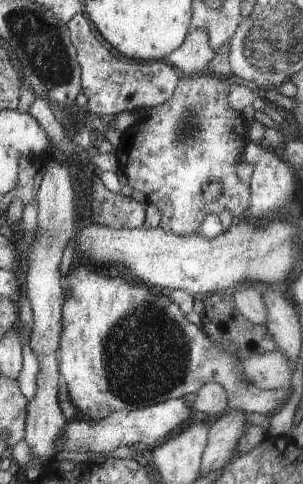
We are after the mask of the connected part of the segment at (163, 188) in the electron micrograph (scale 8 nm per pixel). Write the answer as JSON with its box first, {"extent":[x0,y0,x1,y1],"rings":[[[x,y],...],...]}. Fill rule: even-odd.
{"extent":[115,71,250,235],"rings":[[[209,71],[207,73],[202,73],[200,75],[192,75],[192,76],[186,76],[184,75],[180,81],[180,85],[177,86],[176,93],[173,95],[172,98],[169,99],[168,102],[162,103],[160,106],[156,106],[152,108],[151,112],[148,112],[146,116],[144,117],[139,117],[136,122],[134,122],[133,125],[131,125],[128,129],[126,129],[124,132],[121,133],[121,142],[119,143],[118,147],[115,149],[115,154],[118,160],[118,165],[119,165],[119,172],[124,173],[128,176],[128,183],[132,189],[136,191],[142,192],[146,197],[148,197],[148,202],[156,205],[158,207],[158,211],[160,211],[162,217],[161,217],[161,222],[160,222],[160,227],[164,228],[166,231],[172,231],[173,233],[176,233],[176,235],[194,235],[198,233],[198,230],[201,229],[202,222],[204,222],[204,217],[206,217],[206,209],[208,209],[208,205],[206,205],[206,201],[202,199],[202,187],[206,185],[206,183],[212,183],[212,181],[222,181],[222,195],[218,197],[218,201],[212,201],[212,207],[216,205],[215,207],[215,212],[210,212],[210,213],[217,213],[220,215],[222,211],[229,210],[232,215],[234,216],[235,220],[239,219],[244,219],[244,215],[242,215],[242,211],[247,211],[249,209],[248,207],[248,201],[250,201],[250,191],[248,191],[248,185],[246,183],[242,183],[240,179],[238,179],[238,175],[236,175],[236,163],[238,163],[238,159],[240,159],[240,153],[242,153],[242,150],[245,149],[245,143],[247,142],[247,135],[246,135],[246,127],[244,127],[244,121],[240,119],[240,115],[228,105],[228,89],[230,89],[230,85],[226,83],[226,81],[222,81],[222,77],[218,77],[218,75],[212,75]]]}

